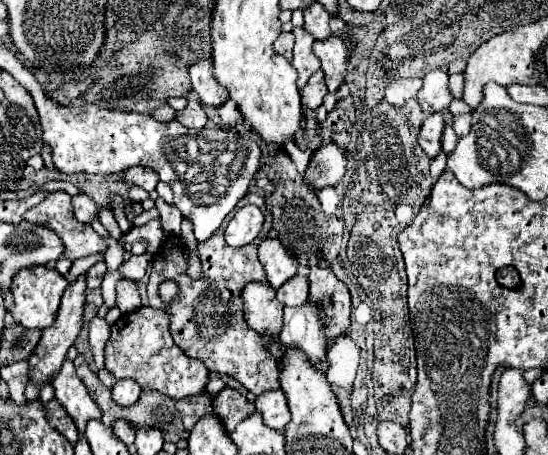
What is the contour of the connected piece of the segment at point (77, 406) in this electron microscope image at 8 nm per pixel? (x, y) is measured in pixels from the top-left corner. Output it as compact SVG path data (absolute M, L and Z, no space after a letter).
M65 359L61 371L51 377L51 385L55 389L55 399L65 407L65 411L73 417L79 435L85 431L89 419L101 419L101 409L89 395L87 387L75 373L73 361Z

